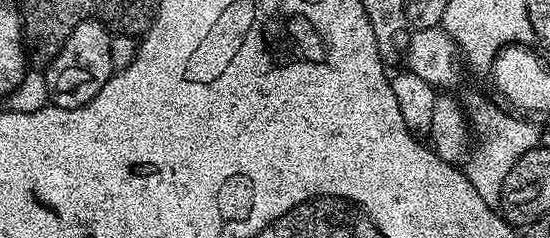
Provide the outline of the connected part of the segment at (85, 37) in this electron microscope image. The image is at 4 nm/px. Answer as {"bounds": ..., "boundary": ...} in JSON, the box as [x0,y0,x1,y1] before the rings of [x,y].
{"bounds":[45,20,113,108],"boundary":[[[88,20],[77,24],[65,40],[61,52],[54,58],[45,73],[49,84],[50,105],[61,108],[81,108],[87,106],[101,88],[109,81],[113,73],[109,48],[112,35],[102,22]]]}

